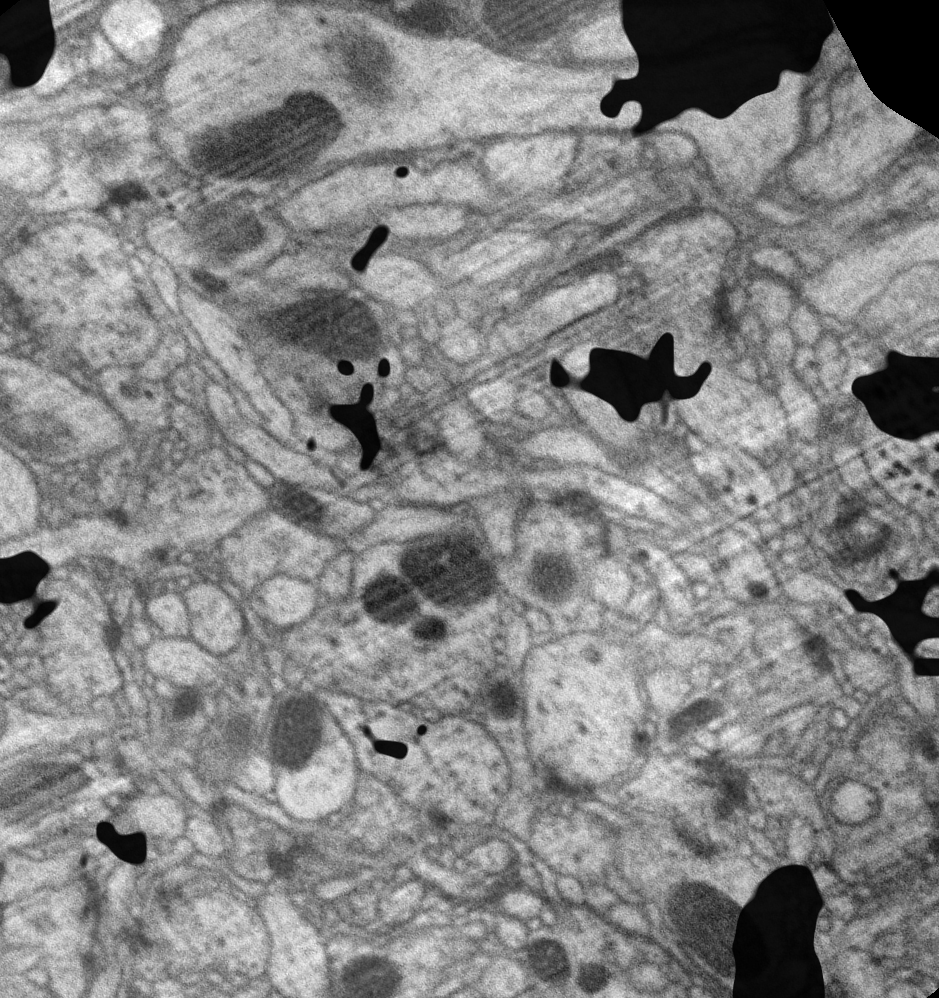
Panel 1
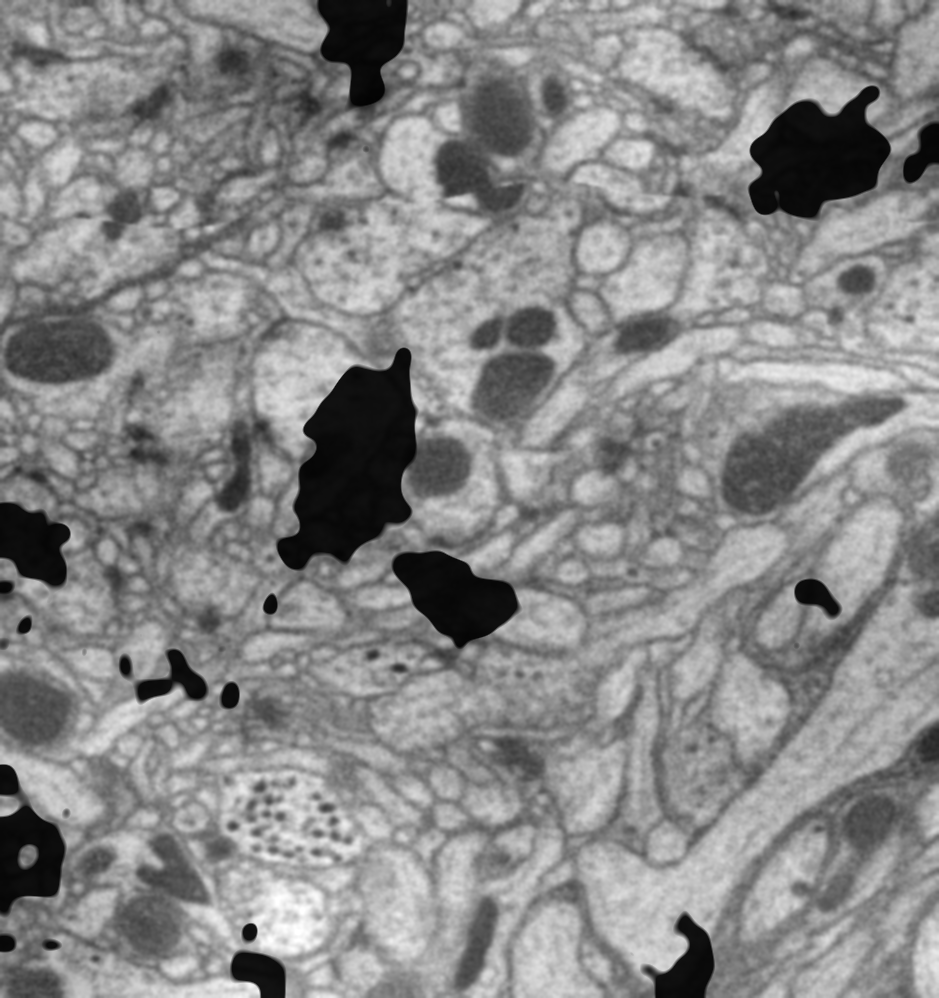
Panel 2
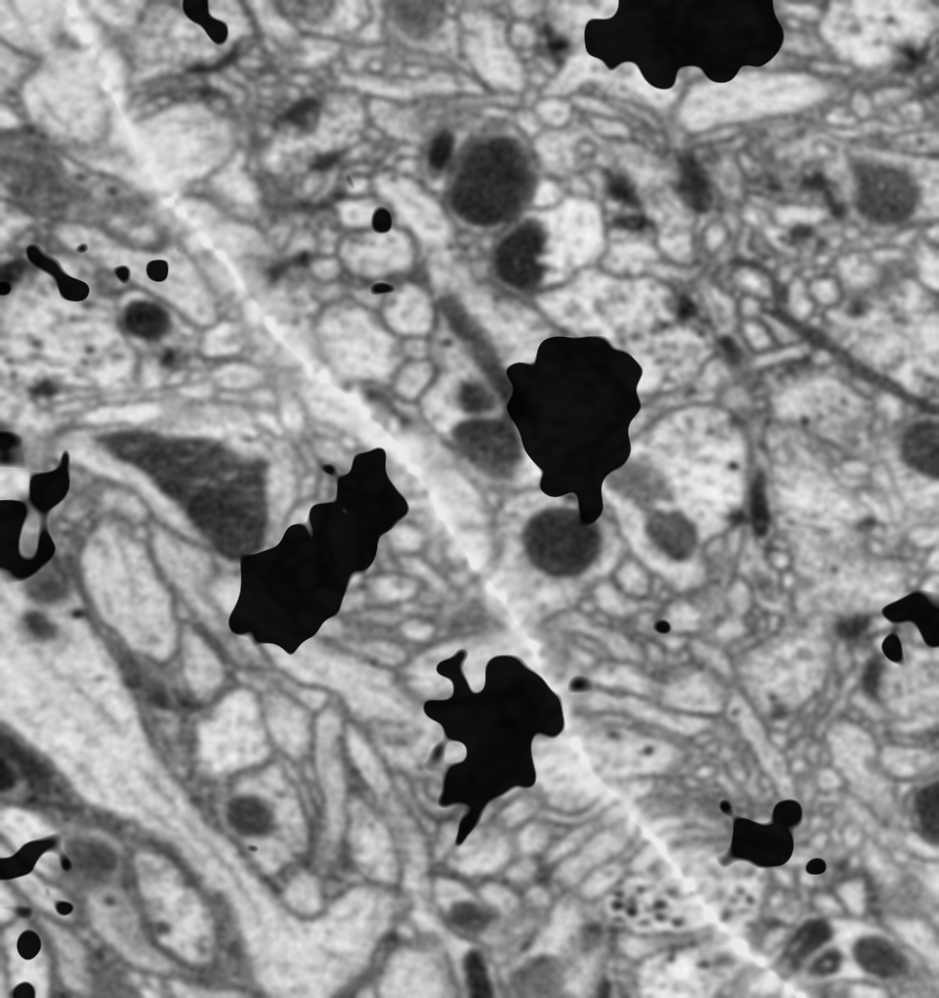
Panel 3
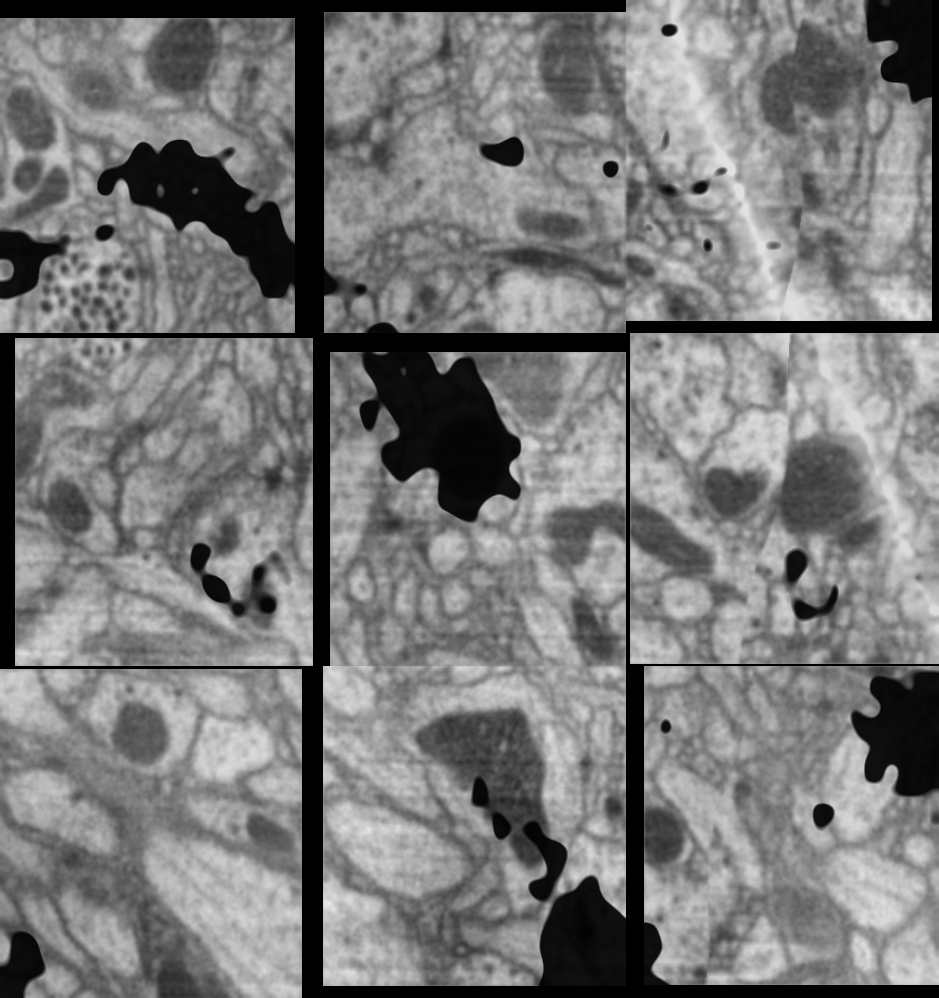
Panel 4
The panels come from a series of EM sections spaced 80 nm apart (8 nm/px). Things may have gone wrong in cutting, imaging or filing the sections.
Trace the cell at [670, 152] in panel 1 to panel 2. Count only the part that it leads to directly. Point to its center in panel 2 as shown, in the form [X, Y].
[666, 844]

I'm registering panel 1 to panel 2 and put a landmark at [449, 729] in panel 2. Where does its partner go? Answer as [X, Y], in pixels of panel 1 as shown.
[737, 390]

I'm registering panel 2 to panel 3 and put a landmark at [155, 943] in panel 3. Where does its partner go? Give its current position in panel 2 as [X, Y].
[808, 904]

